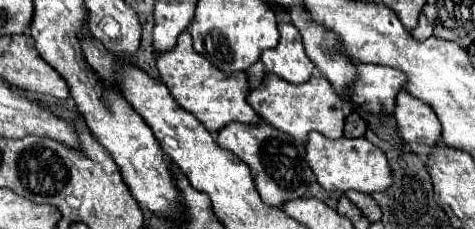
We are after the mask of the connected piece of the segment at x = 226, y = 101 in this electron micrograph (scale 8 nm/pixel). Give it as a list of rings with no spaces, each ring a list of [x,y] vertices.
[[[183,32],[177,38],[177,44],[173,50],[157,54],[155,66],[159,70],[163,84],[169,88],[177,104],[187,112],[191,112],[211,134],[215,134],[219,128],[223,128],[229,122],[245,122],[245,124],[261,122],[255,110],[245,100],[249,94],[245,72],[235,76],[235,74],[225,74],[217,70],[213,64],[209,64],[203,56],[199,56],[193,50],[189,32]]]

